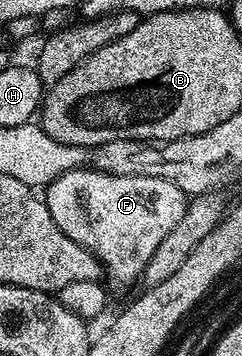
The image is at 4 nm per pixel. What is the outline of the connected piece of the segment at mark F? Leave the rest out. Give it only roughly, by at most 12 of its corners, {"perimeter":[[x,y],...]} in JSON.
{"perimeter":[[88,165],[42,198],[113,288],[143,276],[189,200]]}

